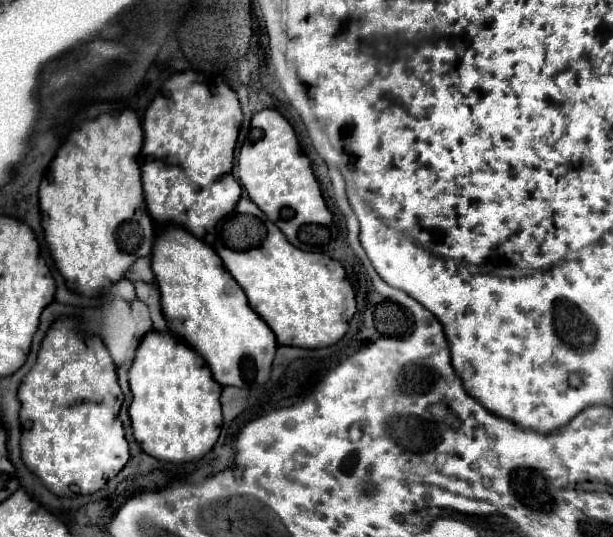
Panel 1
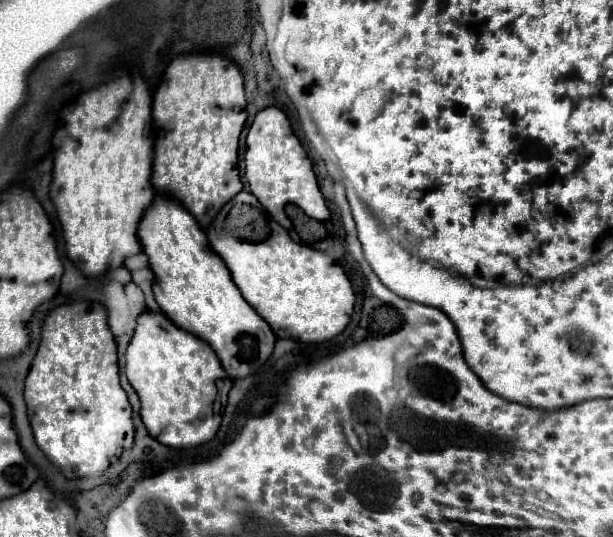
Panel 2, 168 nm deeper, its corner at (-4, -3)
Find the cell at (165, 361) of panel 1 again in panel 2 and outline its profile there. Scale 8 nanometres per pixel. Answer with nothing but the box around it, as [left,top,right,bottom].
[126,310,232,448]

